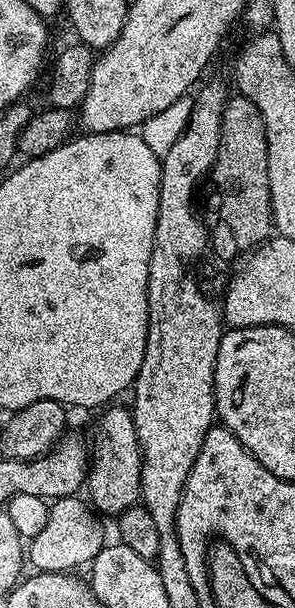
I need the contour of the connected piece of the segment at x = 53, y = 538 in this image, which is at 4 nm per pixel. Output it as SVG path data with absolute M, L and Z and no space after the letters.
M68 496L53 500L49 504L48 521L45 527L29 542L26 557L32 569L37 572L71 572L82 565L91 564L94 556L105 546L104 531L99 516L79 496Z

